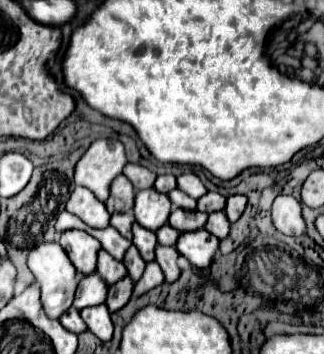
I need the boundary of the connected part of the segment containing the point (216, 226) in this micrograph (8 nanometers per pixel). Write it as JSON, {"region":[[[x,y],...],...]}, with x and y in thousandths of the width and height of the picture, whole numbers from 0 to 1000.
{"region":[[[664,596],[657,607],[645,607],[645,619],[639,619],[639,630],[633,630],[633,653],[670,664],[676,675],[701,669],[701,658],[707,658],[707,624],[701,624],[701,613],[688,607],[688,596]]]}

